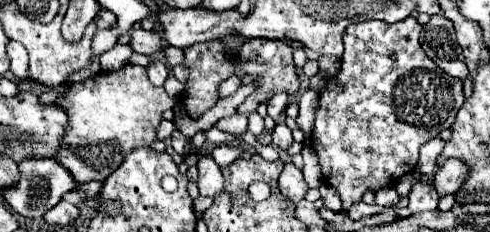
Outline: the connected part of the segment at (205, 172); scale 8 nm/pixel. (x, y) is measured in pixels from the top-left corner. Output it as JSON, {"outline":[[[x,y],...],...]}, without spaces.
{"outline":[[[212,157],[198,159],[198,191],[202,197],[216,197],[224,189],[224,179],[220,167],[214,163]]]}

